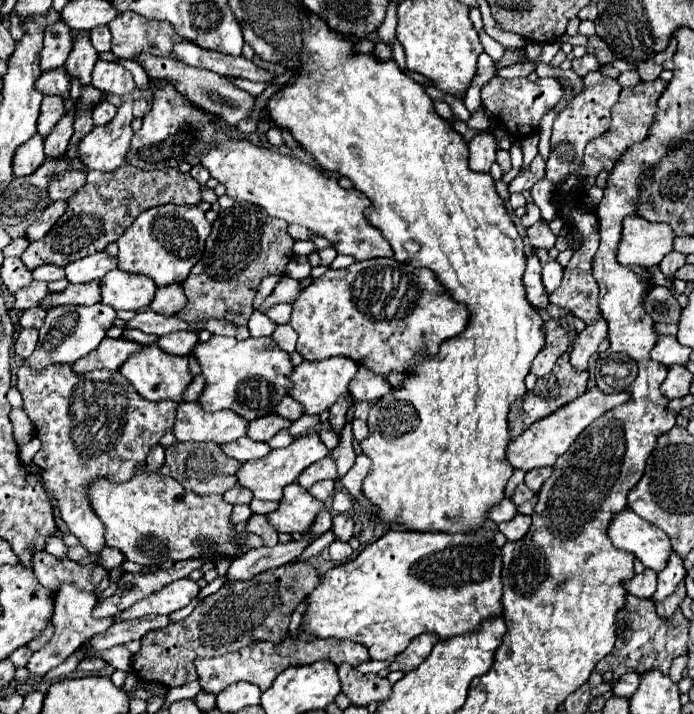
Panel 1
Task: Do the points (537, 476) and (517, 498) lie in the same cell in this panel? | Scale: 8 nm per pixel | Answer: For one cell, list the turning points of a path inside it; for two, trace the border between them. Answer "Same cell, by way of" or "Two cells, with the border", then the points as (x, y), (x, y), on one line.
Two cells, with the border (523, 483), (526, 484), (526, 486), (528, 486), (528, 488), (530, 488), (530, 490), (532, 490), (532, 492), (534, 492), (535, 495)

